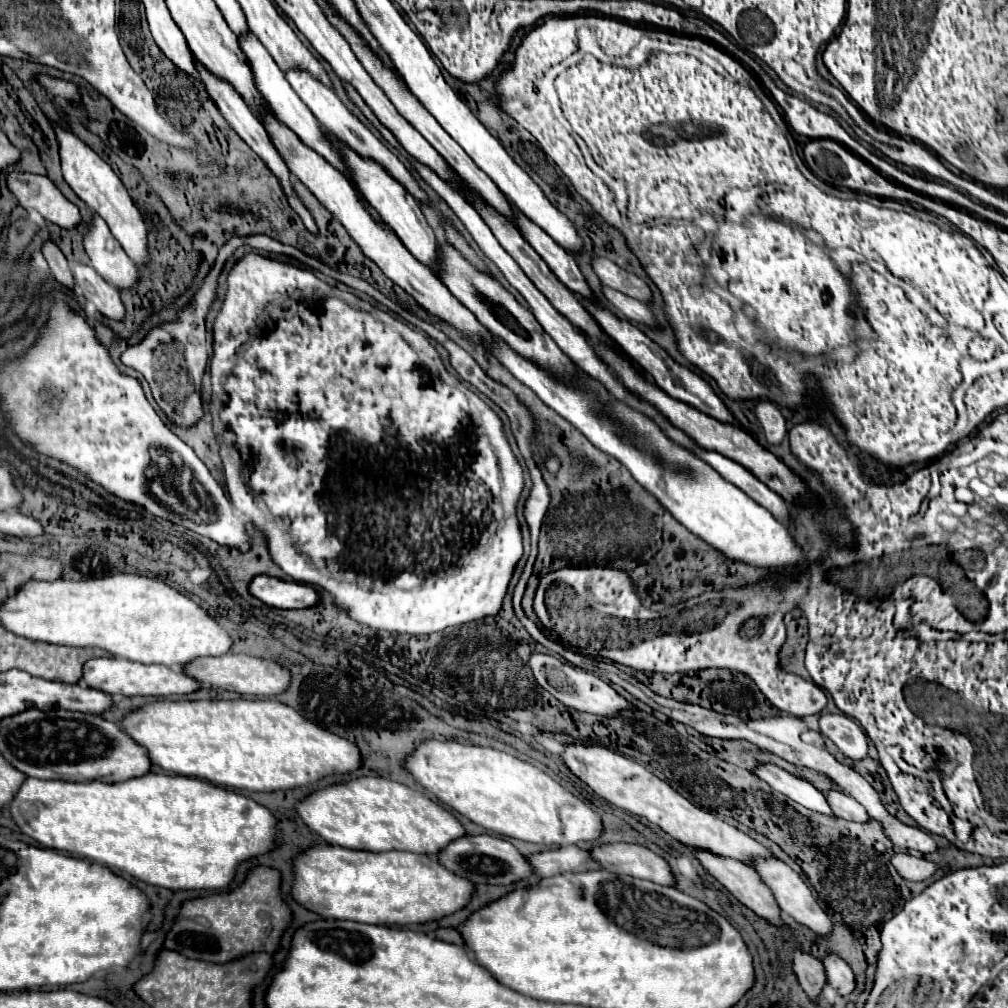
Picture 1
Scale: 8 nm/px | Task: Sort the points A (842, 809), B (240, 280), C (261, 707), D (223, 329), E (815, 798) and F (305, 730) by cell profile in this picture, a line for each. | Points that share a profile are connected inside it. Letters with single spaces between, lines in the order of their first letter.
A
B D
C F
E

